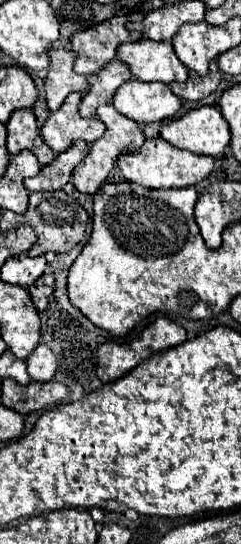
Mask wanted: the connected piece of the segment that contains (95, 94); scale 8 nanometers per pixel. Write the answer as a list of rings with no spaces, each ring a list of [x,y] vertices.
[[[114,59],[110,61],[110,65],[94,75],[88,77],[90,81],[90,93],[84,95],[82,103],[80,103],[80,115],[84,119],[90,119],[96,115],[96,109],[104,103],[110,103],[116,89],[130,81],[132,79],[132,73],[130,73],[130,67],[120,61],[120,59]]]

